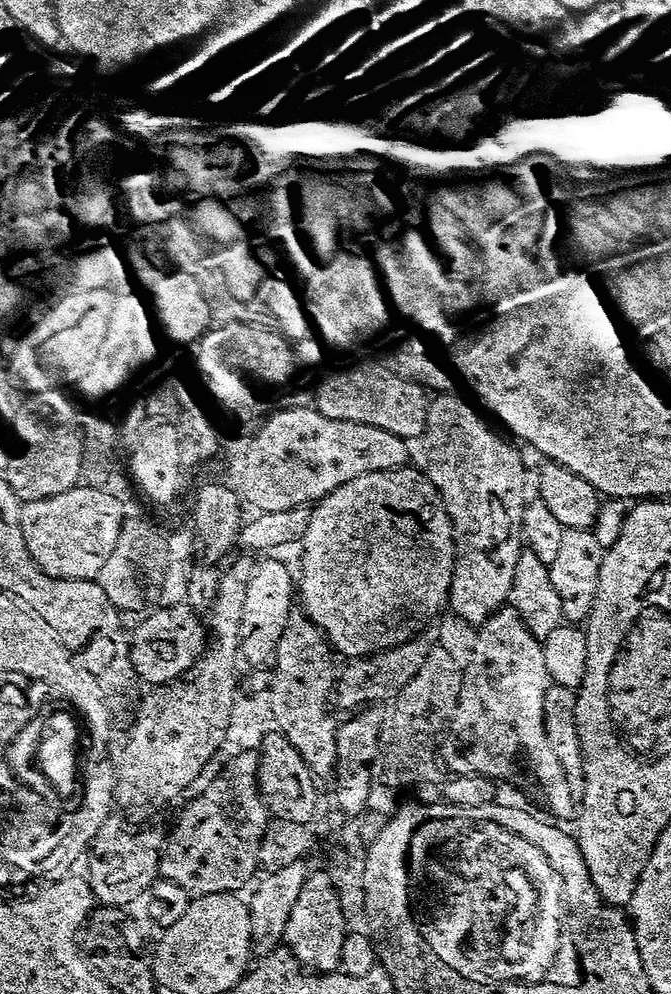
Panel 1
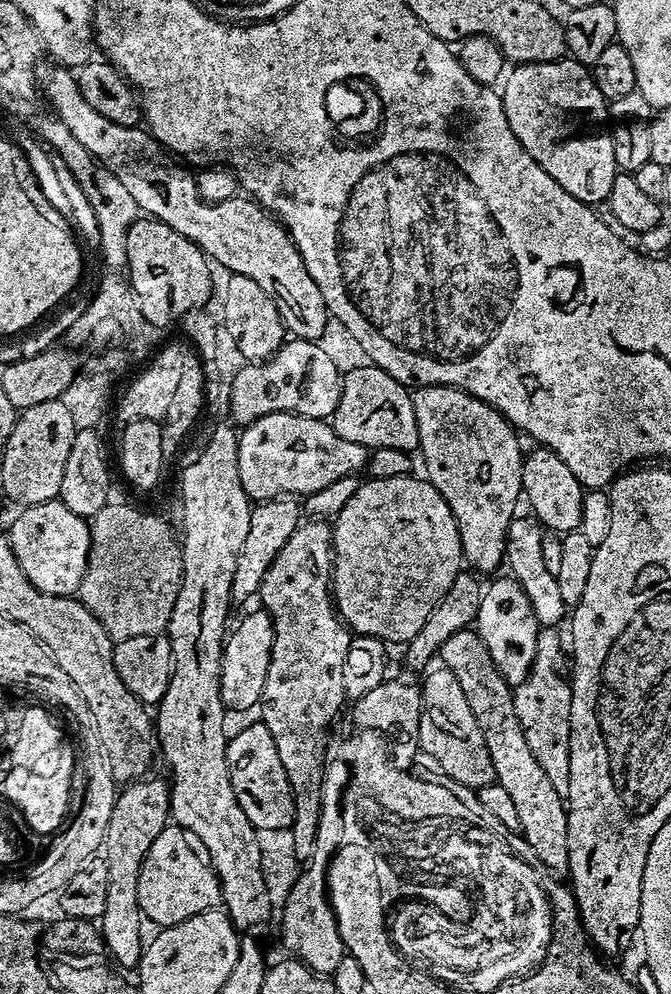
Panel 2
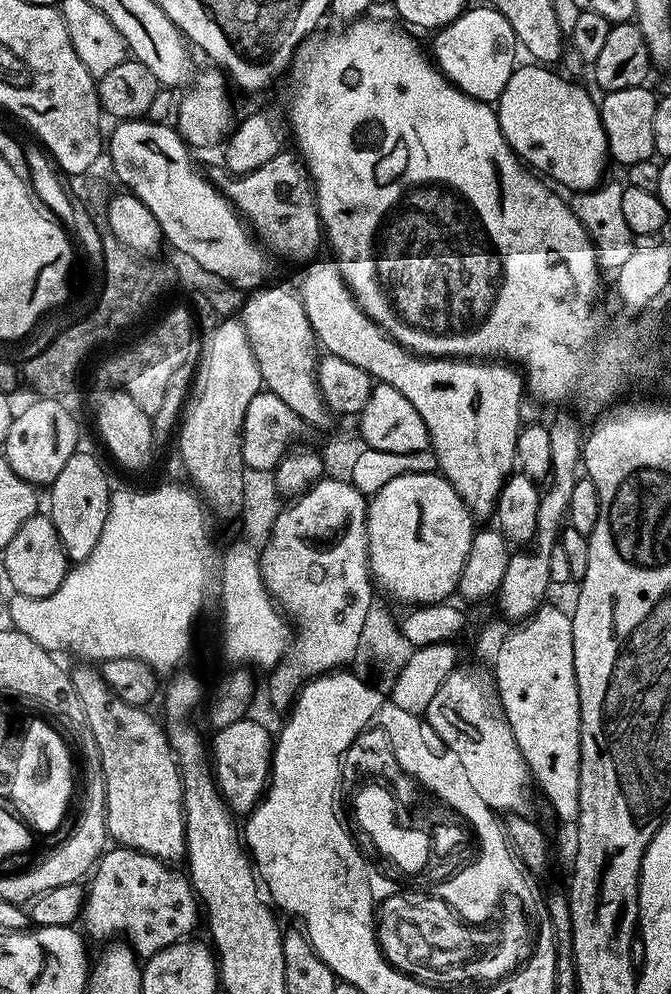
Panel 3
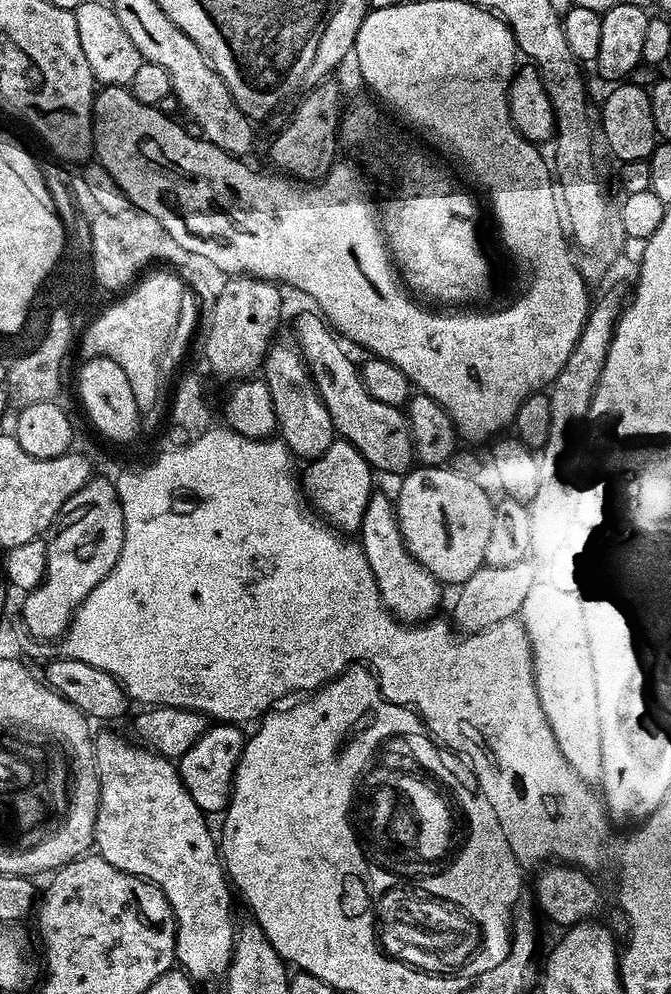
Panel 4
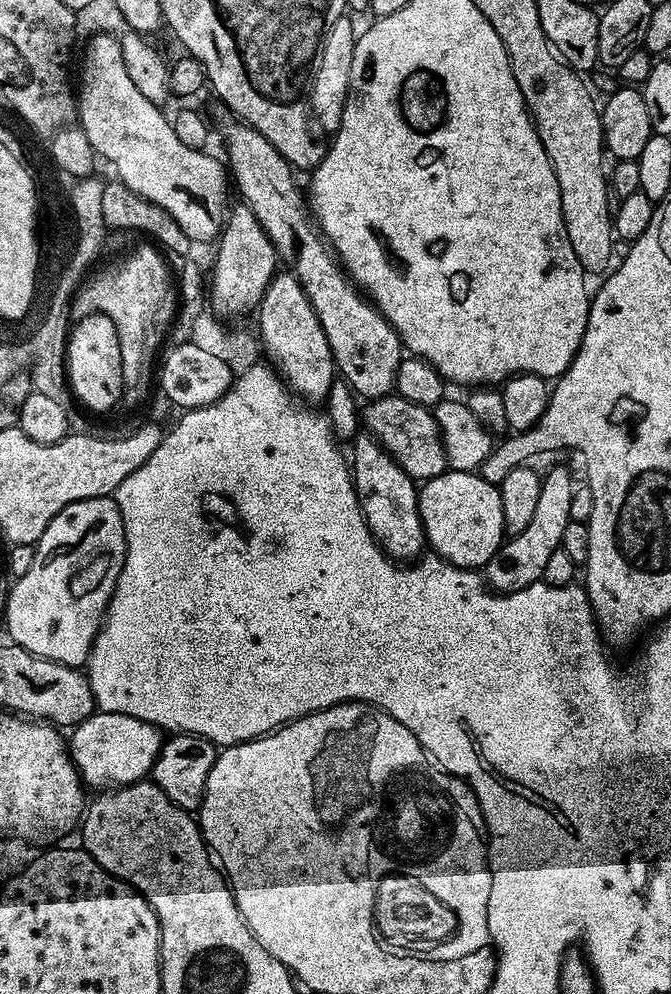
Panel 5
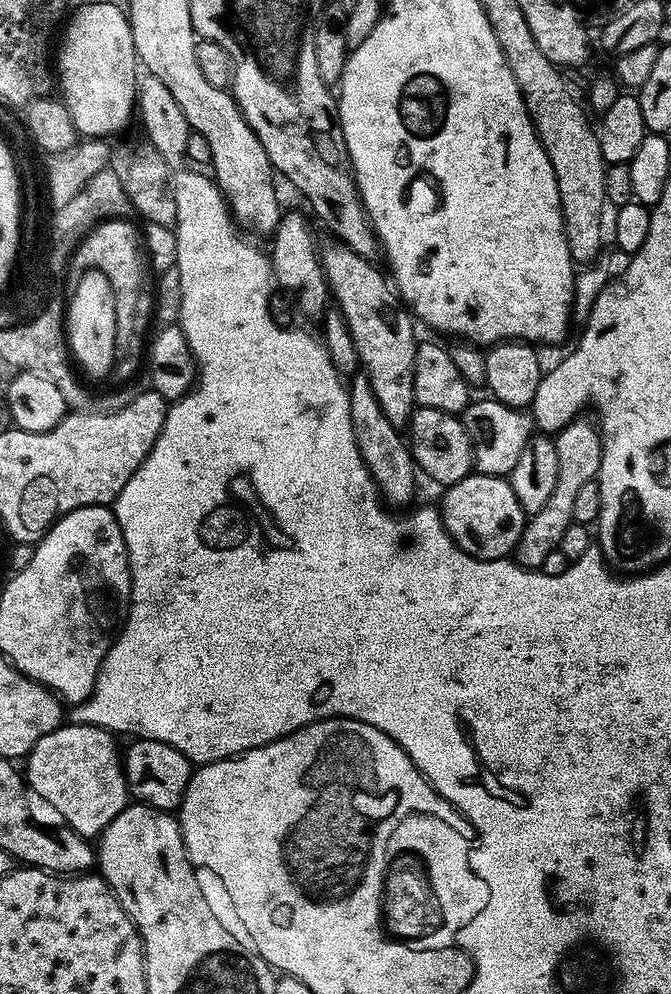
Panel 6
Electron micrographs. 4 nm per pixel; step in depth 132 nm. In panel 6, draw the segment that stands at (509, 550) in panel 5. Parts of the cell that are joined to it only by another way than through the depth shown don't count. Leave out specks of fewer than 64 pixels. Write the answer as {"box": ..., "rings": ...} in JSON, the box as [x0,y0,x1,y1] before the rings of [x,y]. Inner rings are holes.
{"box":[514,419,604,570],"rings":[[[584,419],[571,420],[560,432],[555,433],[554,439],[558,450],[558,482],[554,482],[554,494],[550,494],[546,506],[542,506],[538,514],[527,517],[522,538],[516,543],[514,559],[523,568],[540,570],[550,552],[559,549],[562,534],[566,534],[566,526],[574,522],[572,518],[574,502],[581,487],[599,477],[604,444],[600,441],[599,427],[591,419],[590,421]]]}

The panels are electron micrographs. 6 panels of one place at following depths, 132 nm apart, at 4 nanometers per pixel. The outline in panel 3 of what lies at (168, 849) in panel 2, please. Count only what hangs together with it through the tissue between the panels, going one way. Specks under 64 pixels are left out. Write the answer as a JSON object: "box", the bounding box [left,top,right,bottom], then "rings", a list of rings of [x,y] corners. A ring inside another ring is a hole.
{"box":[83,846,198,958],"rings":[[[123,846],[109,847],[86,884],[83,931],[101,942],[123,938],[140,958],[158,954],[166,946],[191,937],[196,916],[198,920],[198,901],[191,879],[172,868],[175,867],[144,852]]]}

